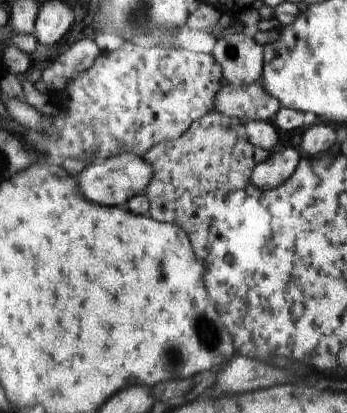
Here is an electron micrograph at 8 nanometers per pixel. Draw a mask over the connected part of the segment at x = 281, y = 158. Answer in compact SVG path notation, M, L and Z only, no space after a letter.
M281 145L268 159L255 164L251 174L252 184L260 190L278 188L292 176L302 156L303 154L293 146Z

